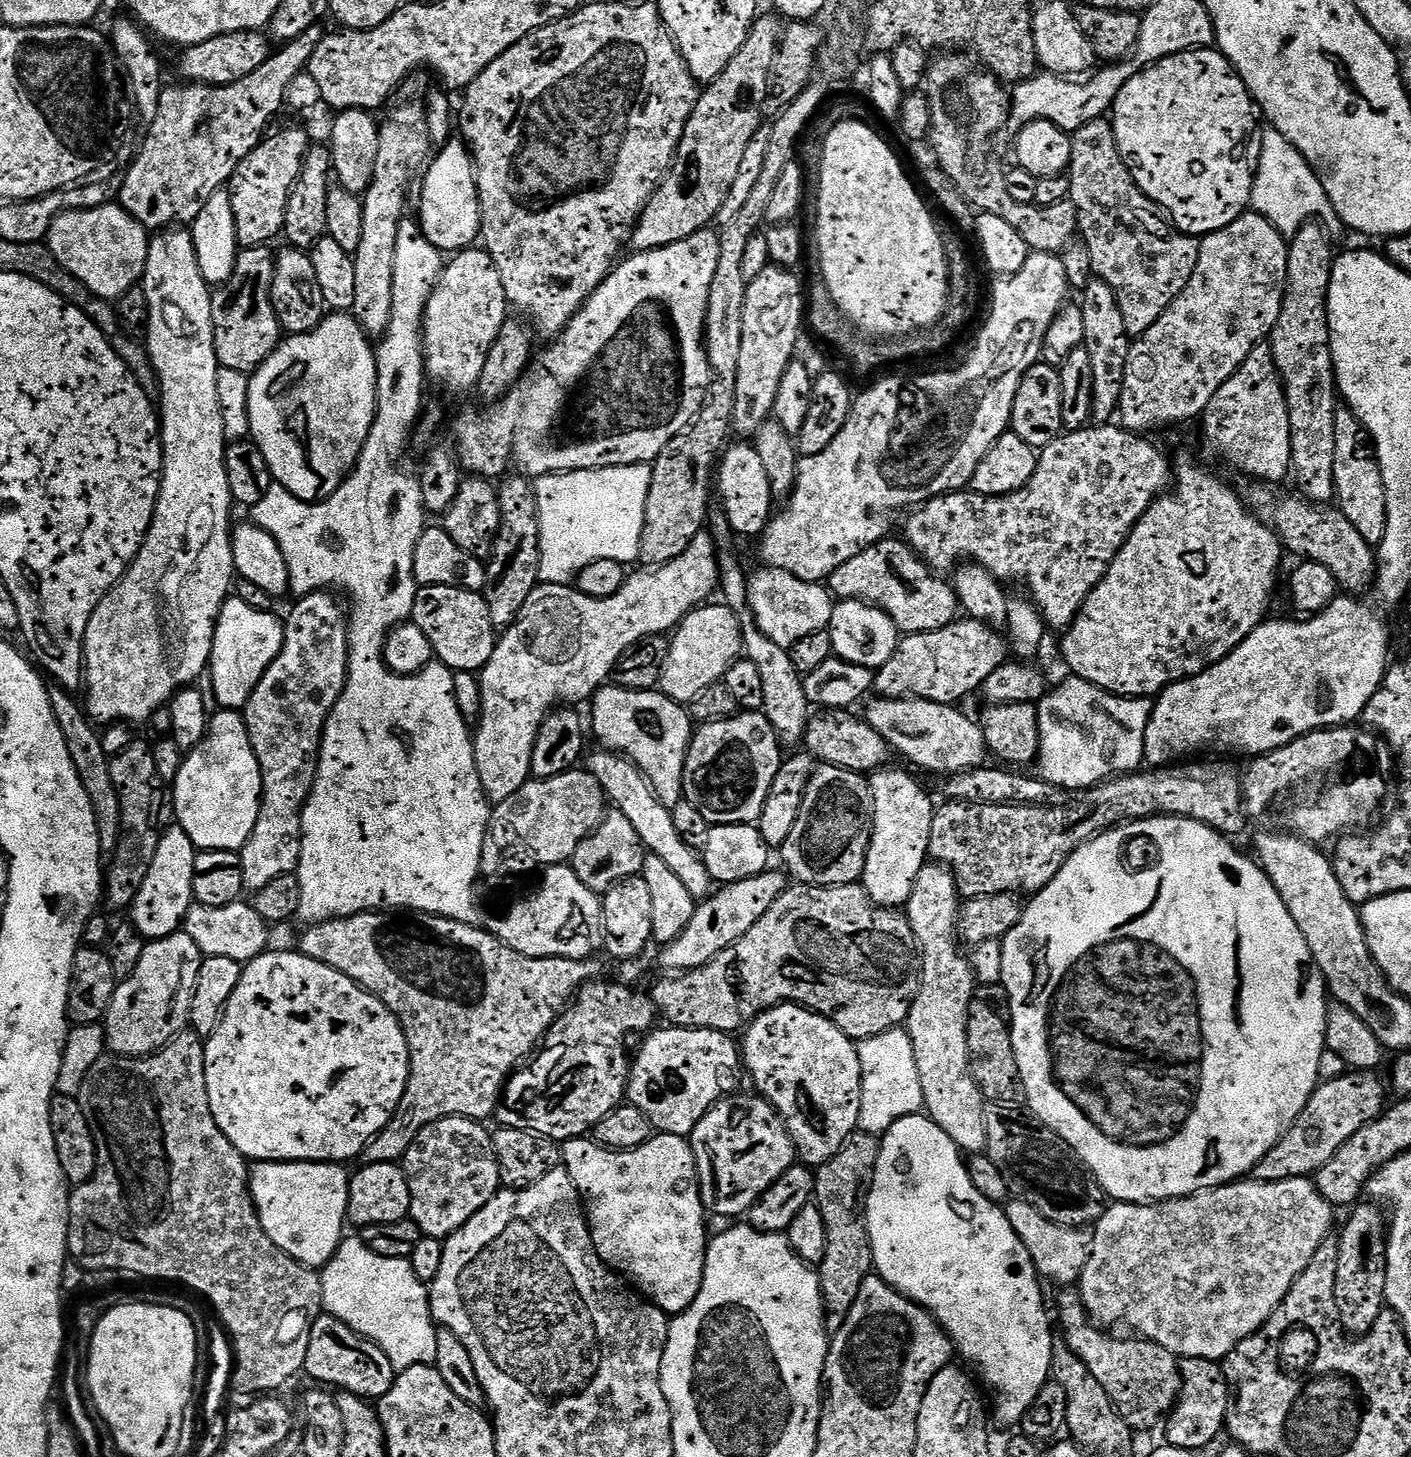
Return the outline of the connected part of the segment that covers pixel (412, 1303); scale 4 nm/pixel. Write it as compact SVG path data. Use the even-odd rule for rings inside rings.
M348 1234L340 1241L334 1258L330 1258L330 1262L324 1265L320 1272L320 1281L323 1311L380 1347L382 1354L390 1358L390 1366L394 1366L397 1374L406 1371L410 1366L435 1365L438 1354L438 1325L432 1319L430 1288L421 1282L418 1274L414 1274L412 1263L407 1259L382 1258L382 1254L374 1254L374 1250L370 1250L370 1246L366 1246L366 1242L362 1242L359 1235Z

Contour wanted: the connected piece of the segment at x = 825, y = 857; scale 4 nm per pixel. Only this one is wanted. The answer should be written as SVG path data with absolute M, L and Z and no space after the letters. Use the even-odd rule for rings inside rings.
M821 763L815 769L810 778L810 782L806 786L806 794L802 798L802 810L798 814L798 822L794 822L794 830L790 830L790 838L786 838L782 849L784 855L783 867L786 869L787 875L793 881L801 884L813 884L816 888L829 888L830 886L842 886L843 884L855 884L863 877L864 866L866 864L866 854L870 846L870 838L872 837L872 789L869 781L865 779L861 773L851 772L848 768L839 768L833 764Z

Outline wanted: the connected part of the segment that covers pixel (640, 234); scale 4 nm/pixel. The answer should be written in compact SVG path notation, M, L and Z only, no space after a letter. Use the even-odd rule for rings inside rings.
M757 15L746 42L742 42L742 50L738 50L738 54L730 58L730 66L726 66L726 70L722 70L722 74L718 74L718 78L697 95L696 105L686 122L686 130L676 148L672 165L657 186L656 193L648 199L644 213L632 229L630 244L636 252L665 248L690 238L690 234L703 232L715 221L718 210L722 210L722 202L726 202L726 194L730 194L730 186L734 186L734 178L742 166L746 146L750 146L750 138L754 138L756 131L762 127L763 120L760 119L764 116L764 103L770 100L772 67L782 35L781 21L775 15L772 16Z

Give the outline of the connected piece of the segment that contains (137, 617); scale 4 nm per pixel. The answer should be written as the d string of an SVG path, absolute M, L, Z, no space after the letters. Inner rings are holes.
M160 230L155 233L148 241L148 257L146 258L146 270L144 271L144 279L142 281L142 287L144 293L146 294L146 302L150 306L150 318L148 319L148 330L146 333L146 347L148 353L150 354L150 362L154 366L154 370L158 376L158 382L160 383L160 398L158 401L158 423L160 425L160 445L164 448L164 469L160 472L160 493L156 499L156 505L154 506L154 514L152 515L152 521L148 527L148 532L144 535L144 541L142 546L138 550L138 554L132 560L132 565L124 572L124 577L119 580L113 588L107 592L102 598L102 602L98 602L98 606L94 610L94 614L90 618L90 626L86 626L86 638L84 639L84 684L86 689L88 688L88 704L86 700L86 711L93 721L99 722L101 720L101 725L107 726L109 724L114 724L117 722L127 722L129 725L137 726L143 722L151 721L154 710L165 707L177 692L181 689L187 689L189 686L195 685L195 680L199 678L200 675L205 675L206 669L209 667L210 661L212 659L212 643L214 642L214 630L216 629L216 619L218 614L222 610L225 600L228 599L230 593L234 588L234 577L236 576L236 567L234 566L234 554L232 553L232 529L234 527L234 520L231 520L232 508L234 509L234 501L232 495L230 494L230 482L226 478L226 466L224 465L224 449L226 447L226 441L224 439L224 427L222 426L222 410L218 407L218 370L221 368L218 358L216 357L216 351L214 350L214 326L212 325L212 292L210 291L210 286L202 278L202 270L198 270L198 258L194 254L194 242L192 241L192 233L188 230Z

